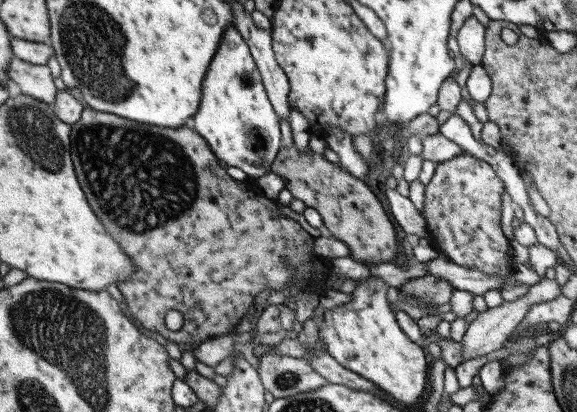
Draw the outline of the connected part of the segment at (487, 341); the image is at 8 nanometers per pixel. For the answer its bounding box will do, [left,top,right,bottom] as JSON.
[461,276,561,360]

